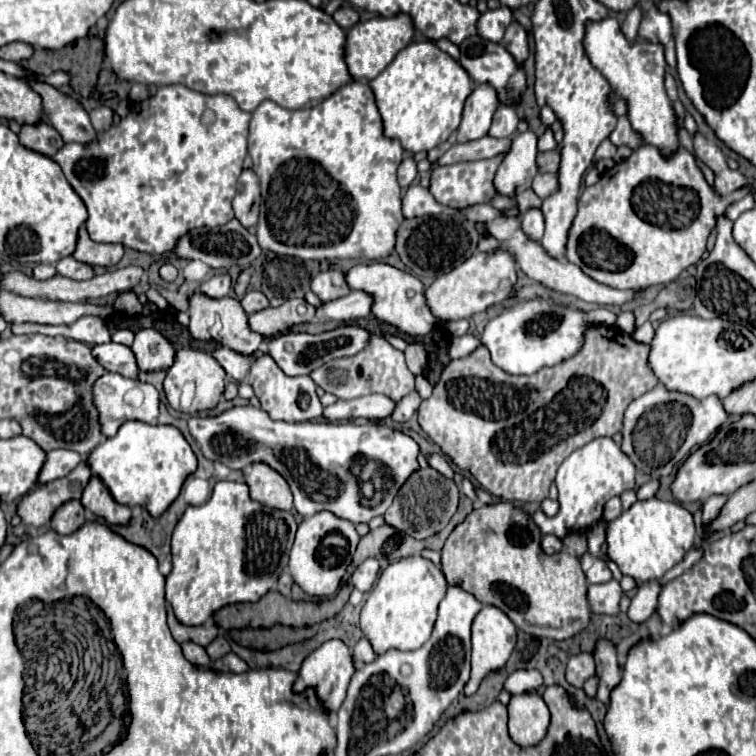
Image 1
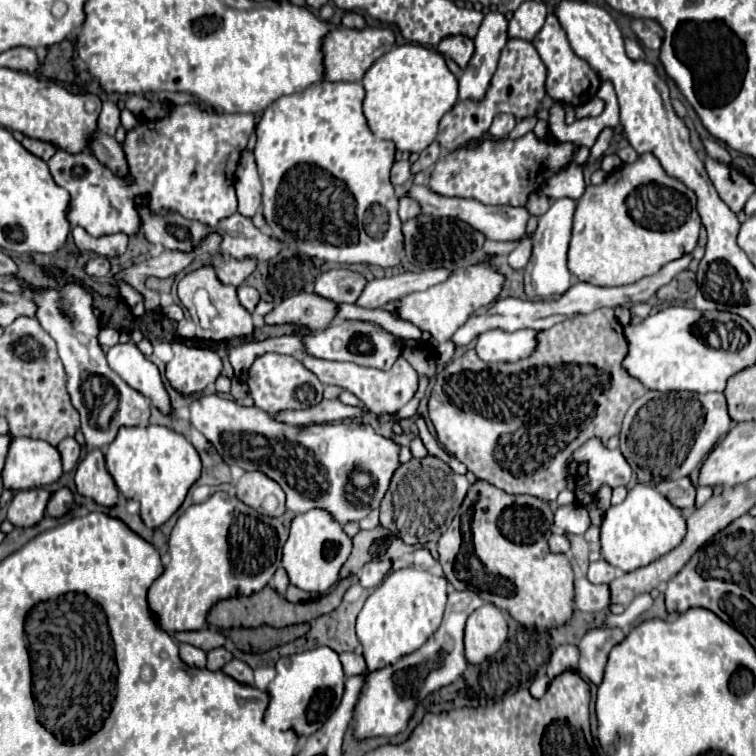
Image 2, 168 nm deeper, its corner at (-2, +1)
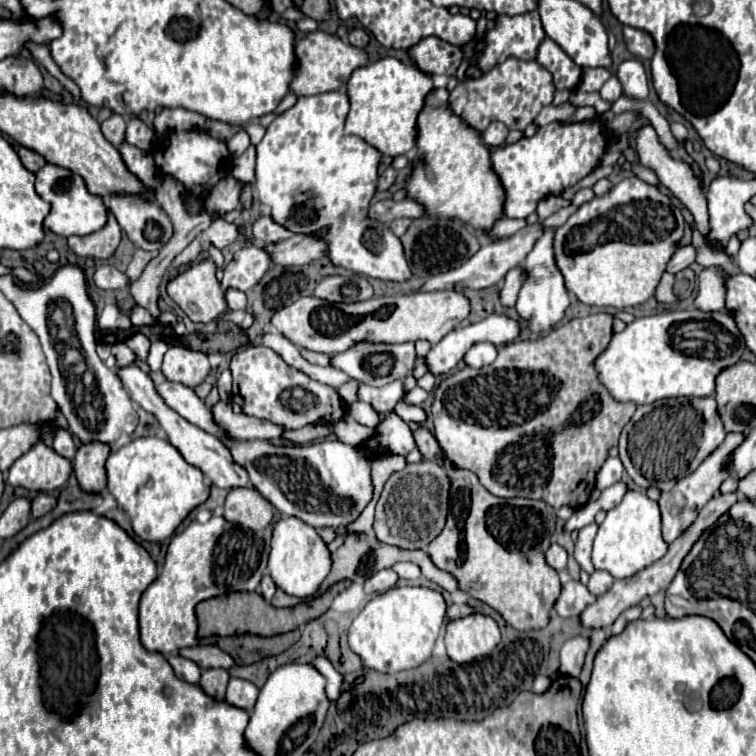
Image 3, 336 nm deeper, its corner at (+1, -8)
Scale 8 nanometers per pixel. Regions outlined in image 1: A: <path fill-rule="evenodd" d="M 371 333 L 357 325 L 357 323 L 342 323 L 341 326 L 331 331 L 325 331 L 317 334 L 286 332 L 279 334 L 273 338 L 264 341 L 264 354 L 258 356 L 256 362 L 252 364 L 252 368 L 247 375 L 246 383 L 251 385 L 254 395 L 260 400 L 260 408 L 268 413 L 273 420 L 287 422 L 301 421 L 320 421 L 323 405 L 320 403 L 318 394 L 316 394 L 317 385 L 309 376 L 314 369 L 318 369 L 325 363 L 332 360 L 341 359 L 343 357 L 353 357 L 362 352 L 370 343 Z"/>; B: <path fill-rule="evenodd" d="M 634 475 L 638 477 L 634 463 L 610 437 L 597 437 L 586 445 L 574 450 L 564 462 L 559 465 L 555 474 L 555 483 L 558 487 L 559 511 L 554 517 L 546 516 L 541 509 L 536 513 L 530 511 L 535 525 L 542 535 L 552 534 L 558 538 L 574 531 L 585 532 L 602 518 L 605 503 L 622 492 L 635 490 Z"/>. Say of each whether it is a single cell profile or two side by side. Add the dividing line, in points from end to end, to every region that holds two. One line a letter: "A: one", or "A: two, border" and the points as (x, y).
A: two, border (264, 353), (267, 353), (288, 375), (308, 375)
B: one

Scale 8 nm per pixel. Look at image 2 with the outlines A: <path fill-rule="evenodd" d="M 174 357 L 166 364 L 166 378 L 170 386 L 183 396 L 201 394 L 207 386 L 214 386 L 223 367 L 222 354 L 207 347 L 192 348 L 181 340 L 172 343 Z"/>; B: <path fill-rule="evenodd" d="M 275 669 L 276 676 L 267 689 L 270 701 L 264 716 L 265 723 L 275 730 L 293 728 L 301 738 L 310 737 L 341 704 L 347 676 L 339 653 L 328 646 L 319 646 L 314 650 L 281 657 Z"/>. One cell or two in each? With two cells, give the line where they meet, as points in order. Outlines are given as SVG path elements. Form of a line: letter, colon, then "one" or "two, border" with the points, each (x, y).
A: one
B: one

